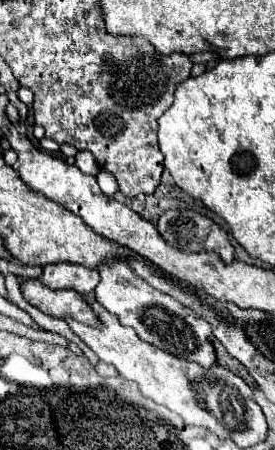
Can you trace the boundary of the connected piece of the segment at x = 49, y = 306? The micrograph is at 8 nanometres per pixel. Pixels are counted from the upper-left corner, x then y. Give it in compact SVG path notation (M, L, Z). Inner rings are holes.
M32 278L24 280L20 284L20 290L22 290L22 296L28 300L28 304L32 304L34 308L38 308L48 316L54 316L54 318L72 316L74 320L84 322L88 326L100 324L94 312L90 310L90 306L74 290L52 290Z

